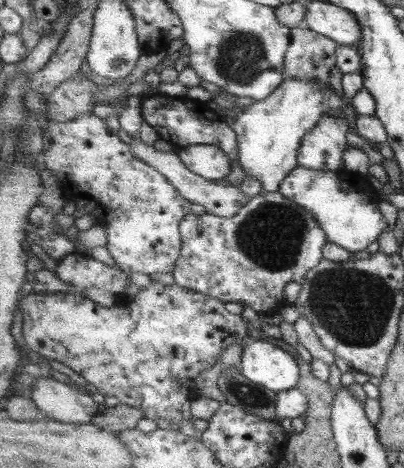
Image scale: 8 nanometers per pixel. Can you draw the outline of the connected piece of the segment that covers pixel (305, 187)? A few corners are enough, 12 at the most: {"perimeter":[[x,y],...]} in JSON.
{"perimeter":[[299,166],[279,192],[356,253],[388,227],[376,189],[348,170]]}

